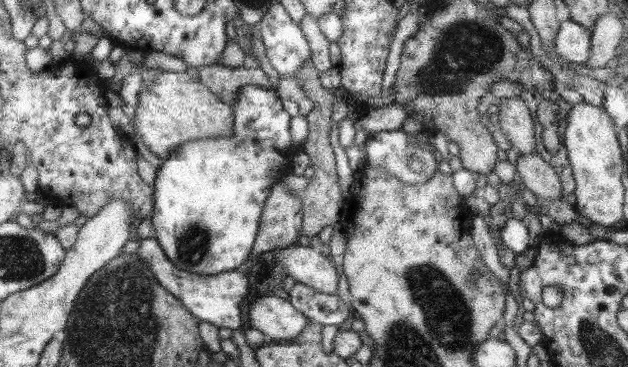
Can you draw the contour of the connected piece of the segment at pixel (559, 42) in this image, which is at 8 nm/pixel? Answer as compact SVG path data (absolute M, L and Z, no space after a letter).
M570 19L559 23L553 42L556 48L554 54L562 60L576 64L586 64L590 61L590 49L593 44L591 32L577 22Z

